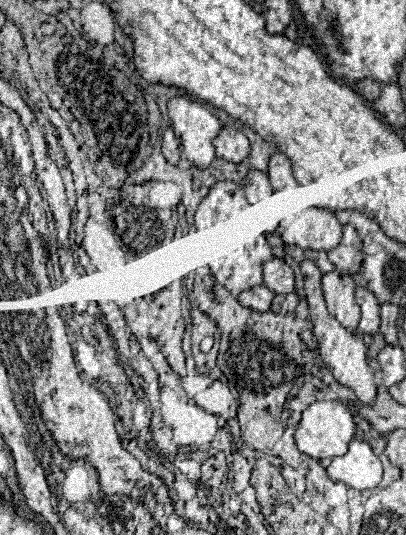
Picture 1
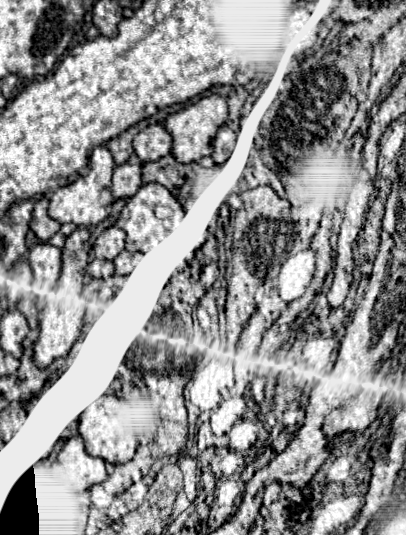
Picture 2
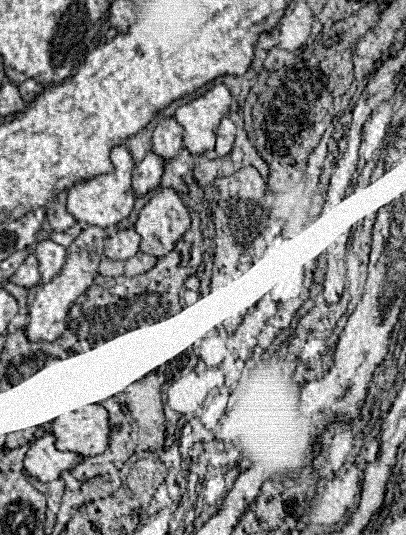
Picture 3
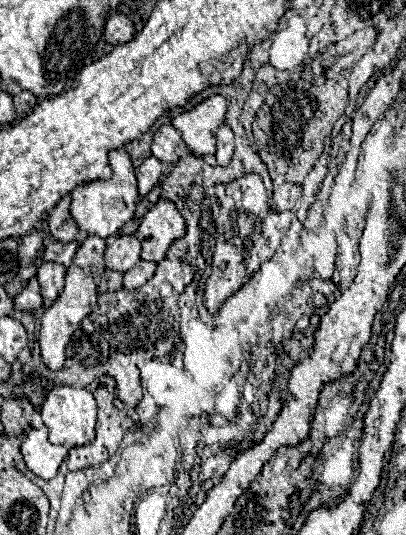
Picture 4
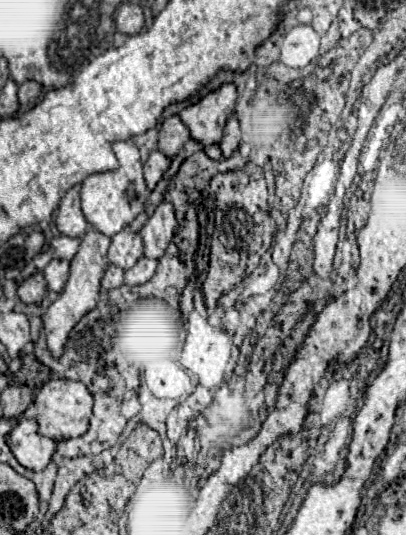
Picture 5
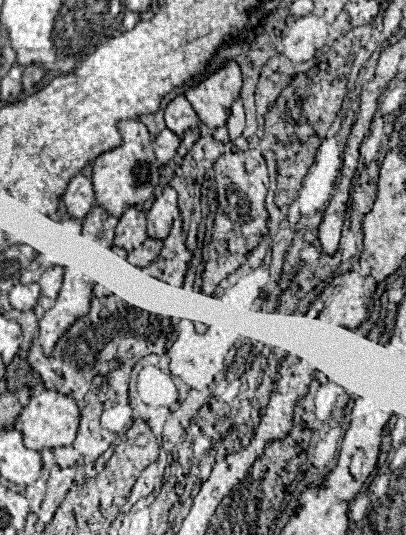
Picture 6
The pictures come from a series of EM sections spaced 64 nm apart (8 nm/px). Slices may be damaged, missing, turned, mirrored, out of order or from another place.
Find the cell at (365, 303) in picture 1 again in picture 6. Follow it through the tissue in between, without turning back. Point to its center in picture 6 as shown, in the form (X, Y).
(23, 297)

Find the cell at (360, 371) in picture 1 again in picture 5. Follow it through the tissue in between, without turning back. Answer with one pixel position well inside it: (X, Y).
(81, 295)

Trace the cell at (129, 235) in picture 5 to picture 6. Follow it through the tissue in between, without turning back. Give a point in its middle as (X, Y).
(132, 228)

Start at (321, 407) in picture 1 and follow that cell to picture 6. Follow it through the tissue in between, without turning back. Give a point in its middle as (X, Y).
(50, 420)

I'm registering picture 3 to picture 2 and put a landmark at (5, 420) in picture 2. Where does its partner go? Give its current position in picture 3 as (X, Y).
(10, 438)

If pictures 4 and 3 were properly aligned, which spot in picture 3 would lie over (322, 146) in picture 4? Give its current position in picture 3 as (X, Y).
(323, 128)

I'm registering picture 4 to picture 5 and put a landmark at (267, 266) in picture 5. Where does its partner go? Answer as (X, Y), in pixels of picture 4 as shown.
(263, 269)

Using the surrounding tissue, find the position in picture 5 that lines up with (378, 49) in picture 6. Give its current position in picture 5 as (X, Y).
(374, 58)

